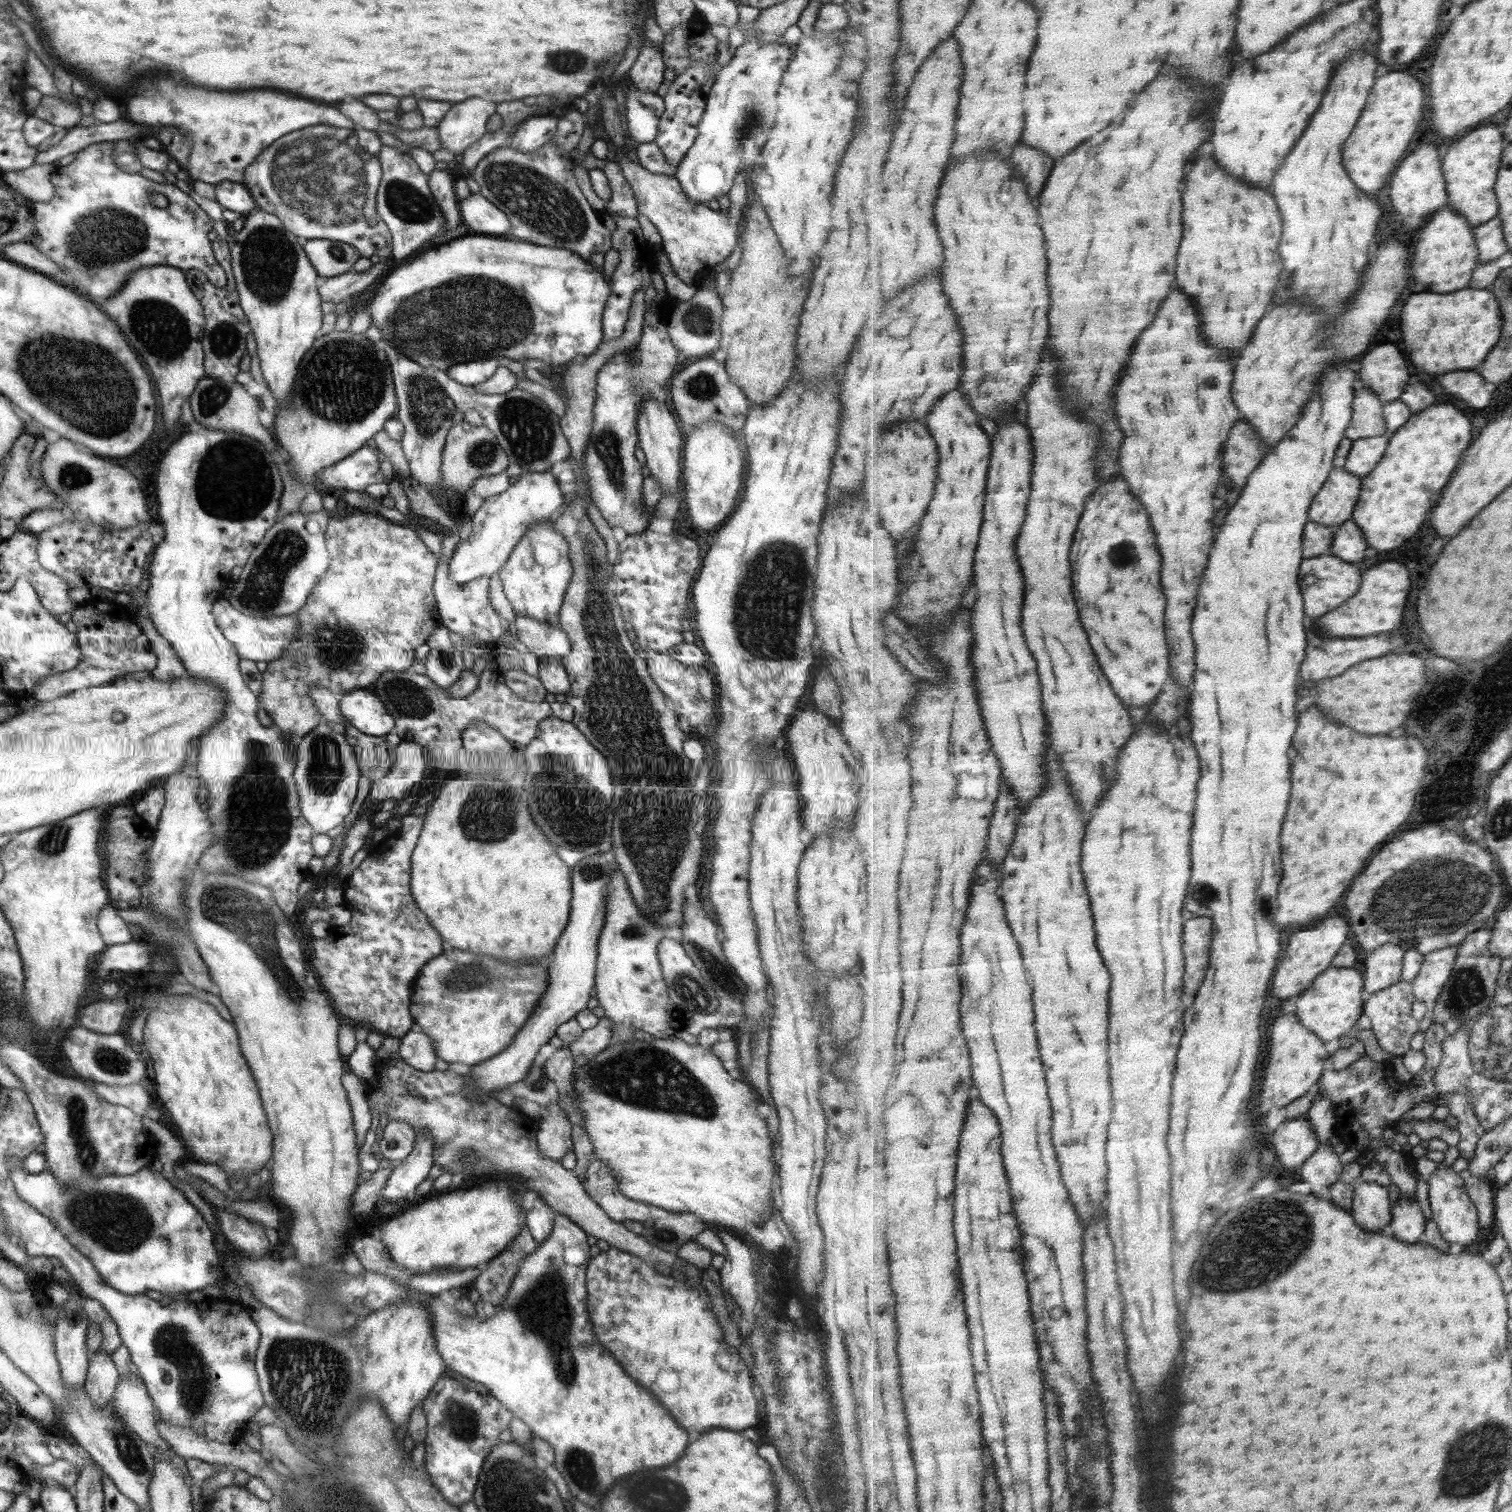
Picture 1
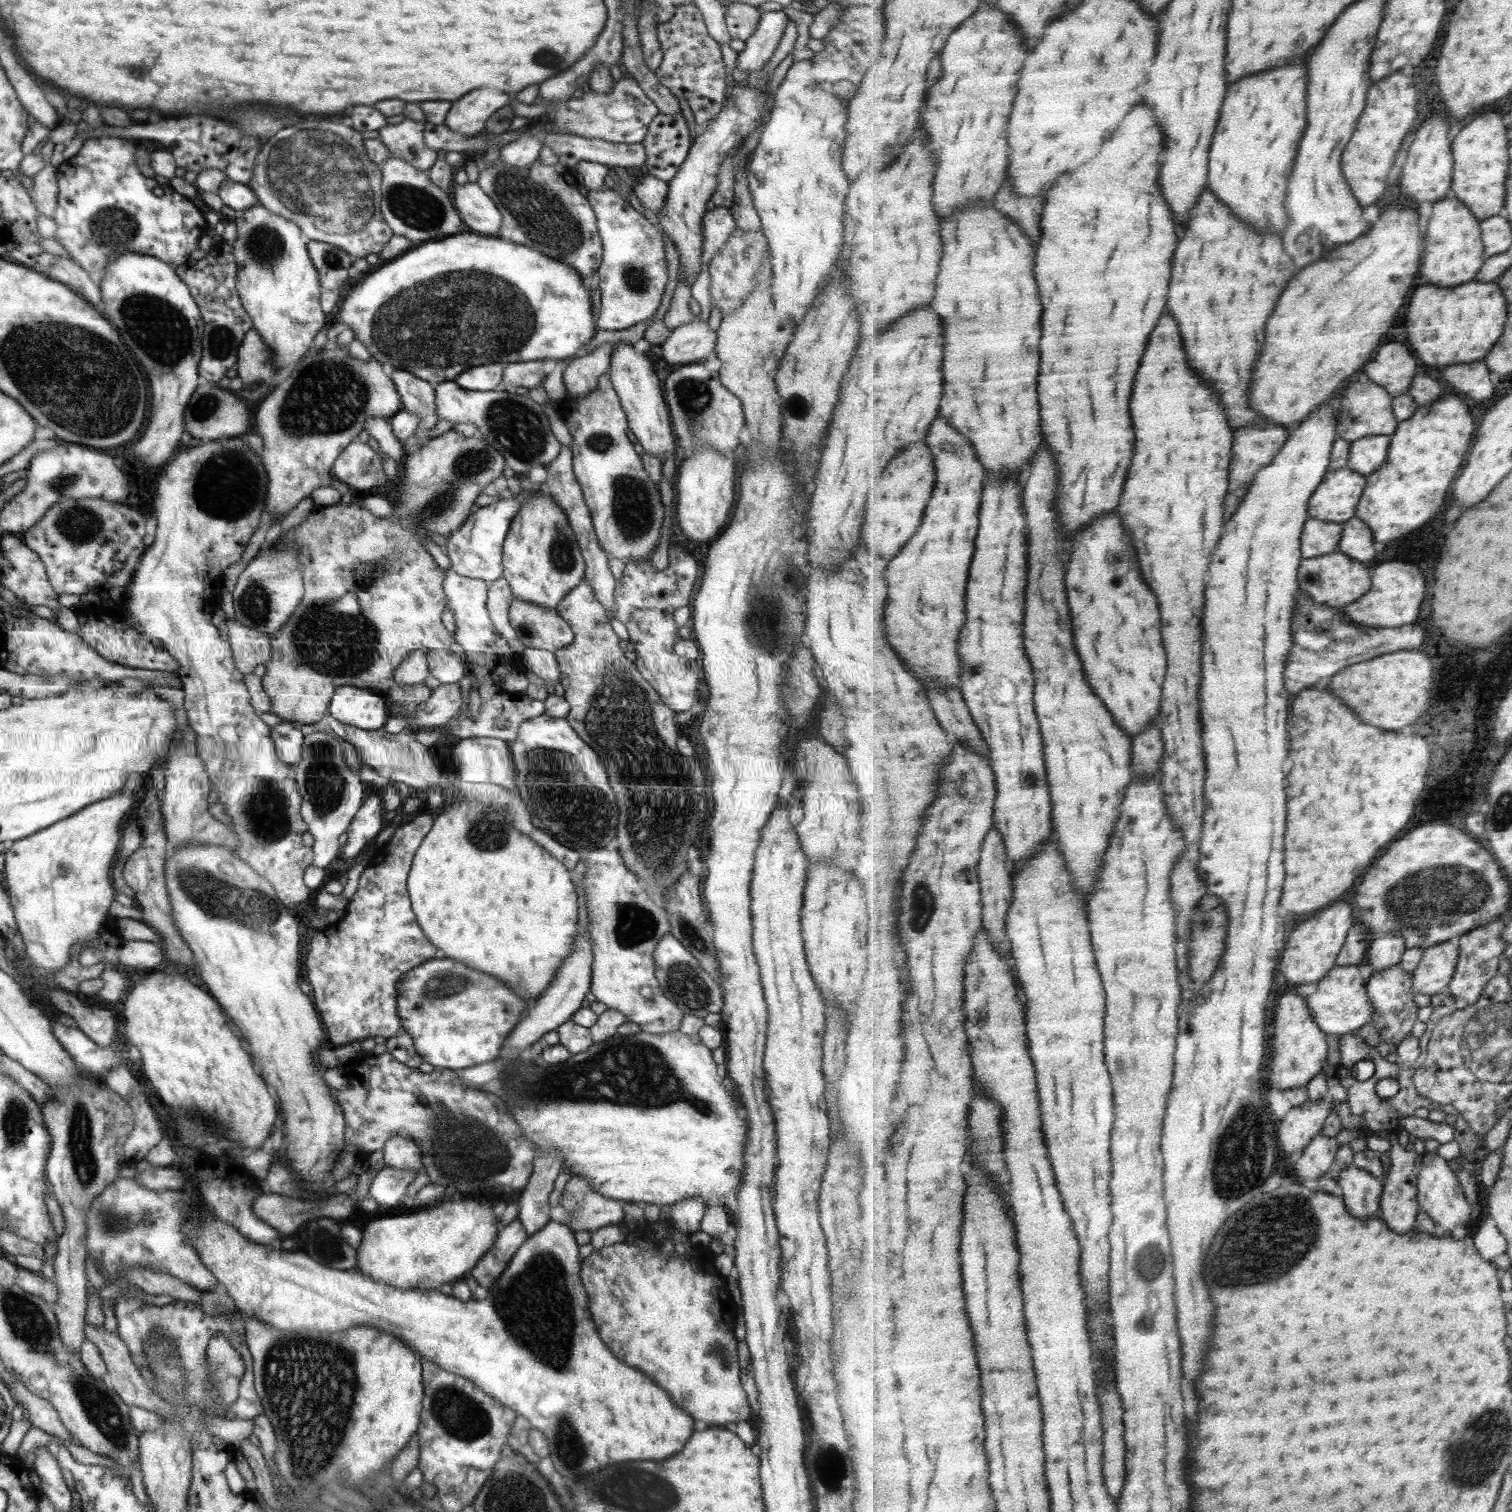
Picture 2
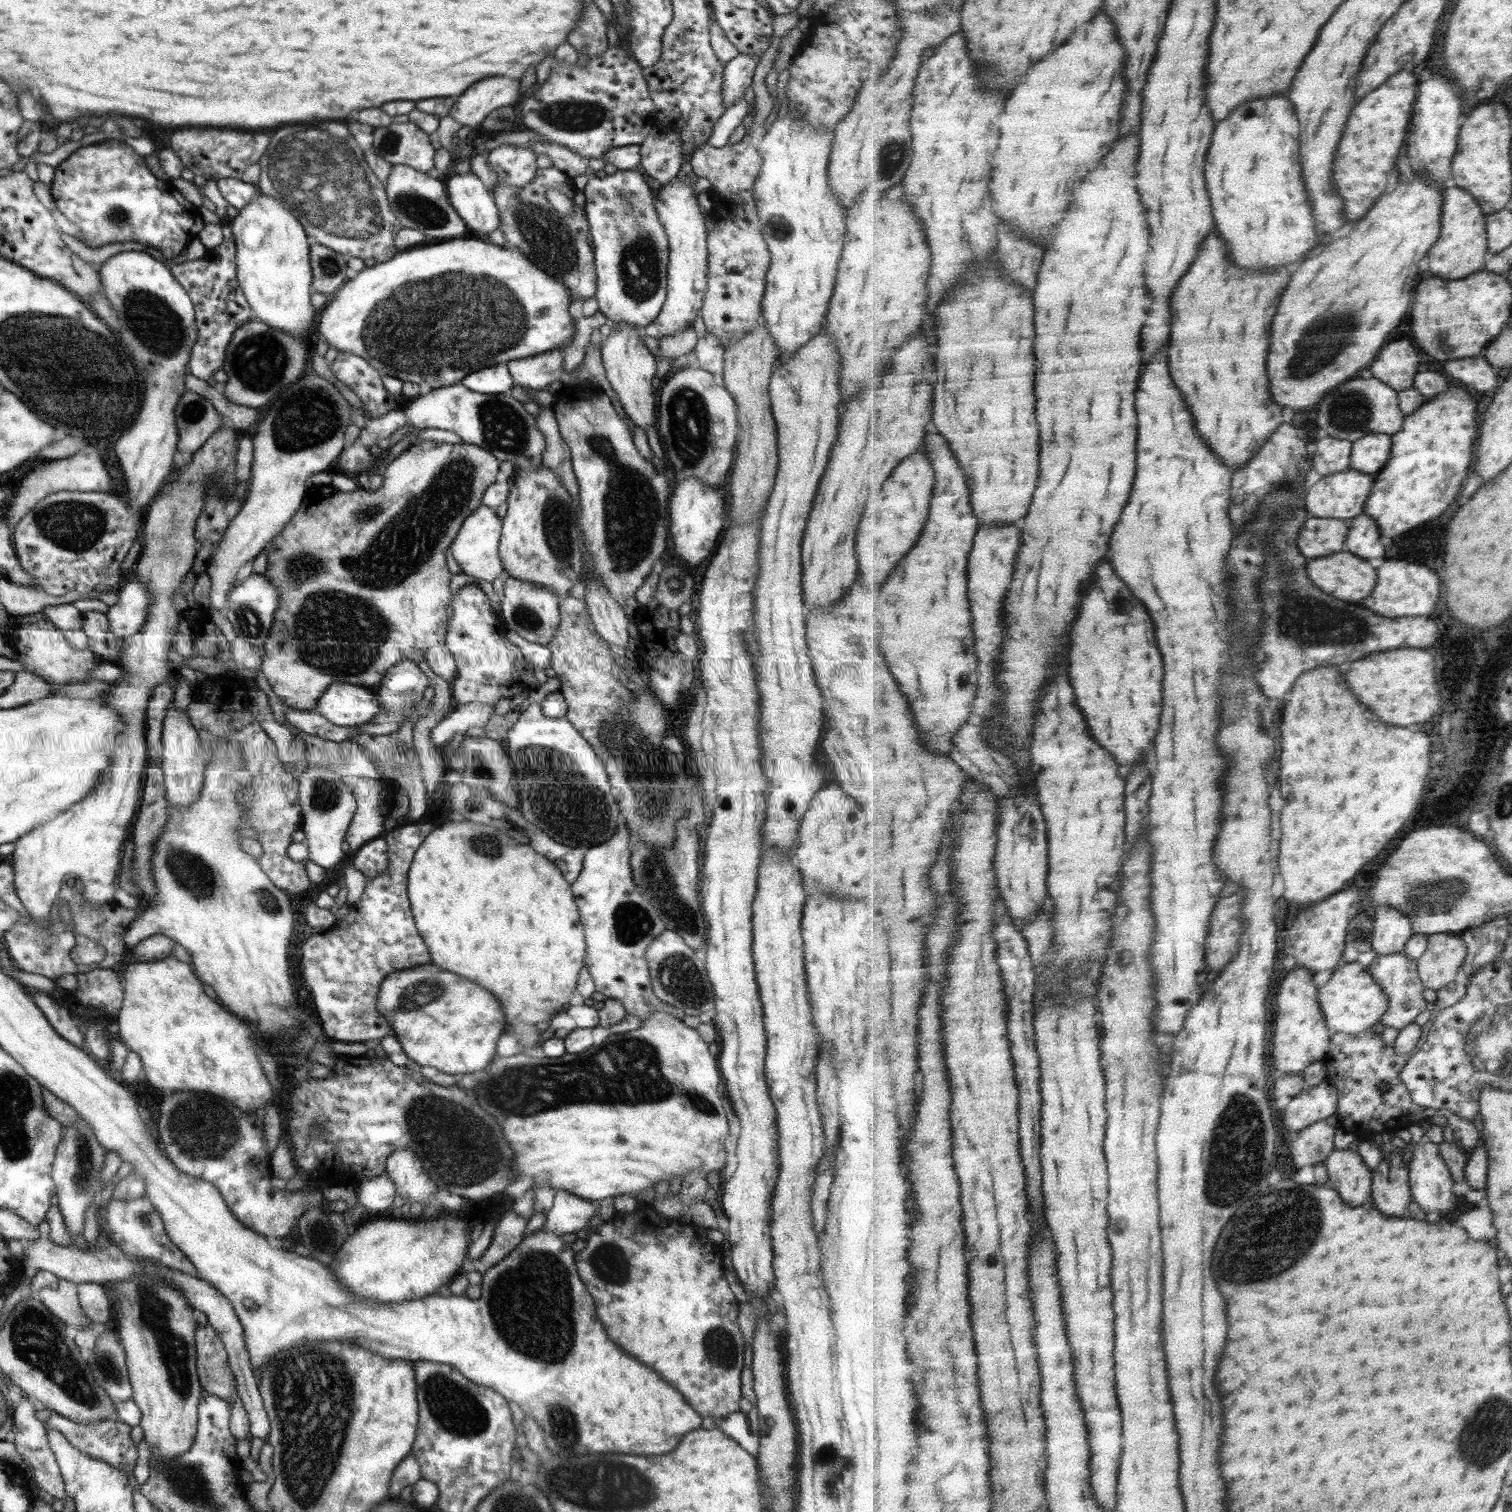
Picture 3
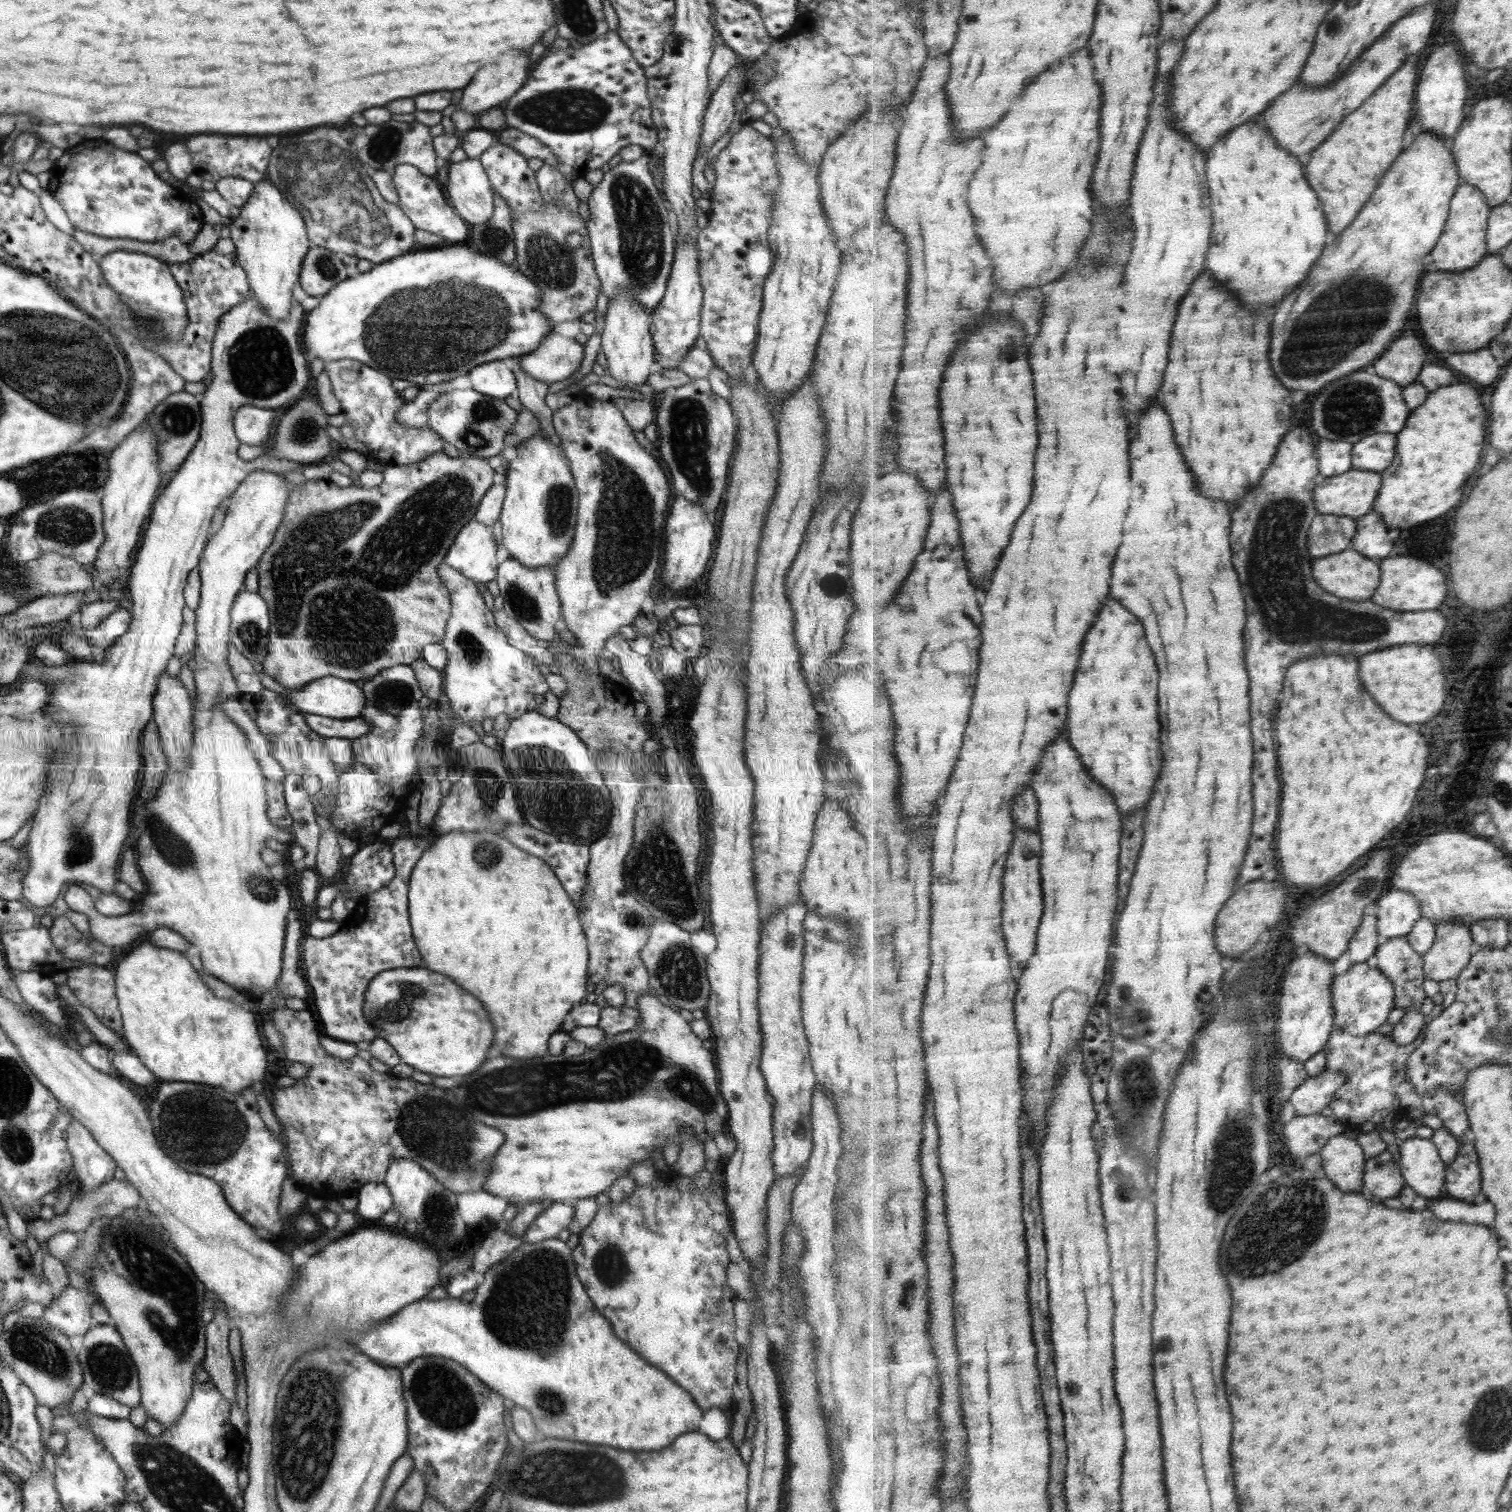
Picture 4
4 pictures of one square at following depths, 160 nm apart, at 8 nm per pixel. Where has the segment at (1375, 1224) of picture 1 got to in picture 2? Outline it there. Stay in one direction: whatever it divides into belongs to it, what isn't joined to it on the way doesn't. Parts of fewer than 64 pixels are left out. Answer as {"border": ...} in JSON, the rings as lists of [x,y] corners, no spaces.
{"border":[[[1348,1167],[1336,1174],[1352,1214],[1364,1219],[1381,1217],[1385,1183],[1380,1178],[1362,1167]]]}

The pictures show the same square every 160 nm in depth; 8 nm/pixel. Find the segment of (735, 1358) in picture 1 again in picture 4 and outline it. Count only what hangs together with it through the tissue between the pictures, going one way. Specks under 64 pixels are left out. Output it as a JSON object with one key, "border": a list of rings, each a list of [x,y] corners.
{"border":[[[657,1172],[657,1179],[647,1185],[636,1186],[634,1192],[624,1200],[619,1203],[609,1202],[599,1207],[592,1222],[579,1235],[579,1243],[573,1248],[573,1259],[576,1264],[578,1279],[582,1282],[590,1300],[594,1302],[594,1306],[598,1310],[602,1310],[600,1314],[604,1314],[604,1318],[608,1318],[612,1322],[614,1334],[618,1338],[622,1338],[622,1341],[628,1342],[628,1346],[632,1346],[644,1360],[652,1362],[652,1366],[664,1370],[678,1386],[682,1386],[690,1392],[690,1396],[694,1396],[694,1400],[700,1404],[702,1410],[710,1408],[724,1410],[731,1406],[732,1401],[734,1401],[735,1364],[742,1352],[742,1346],[736,1341],[734,1335],[734,1332],[736,1332],[734,1302],[737,1297],[726,1283],[728,1279],[726,1271],[731,1262],[730,1254],[726,1249],[726,1236],[732,1228],[725,1201],[725,1189],[722,1183],[716,1186],[711,1183],[704,1190],[700,1190],[694,1185],[684,1190],[684,1192],[678,1192],[675,1183],[676,1176],[673,1173],[661,1177],[661,1174]]]}

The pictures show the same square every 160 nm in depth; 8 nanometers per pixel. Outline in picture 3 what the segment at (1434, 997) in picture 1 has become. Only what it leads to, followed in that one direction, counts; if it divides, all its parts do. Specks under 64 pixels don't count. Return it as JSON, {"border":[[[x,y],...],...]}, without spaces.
{"border":[[[1440,933],[1431,937],[1429,949],[1419,960],[1419,971],[1427,988],[1442,990],[1462,974],[1469,953],[1462,934]]]}

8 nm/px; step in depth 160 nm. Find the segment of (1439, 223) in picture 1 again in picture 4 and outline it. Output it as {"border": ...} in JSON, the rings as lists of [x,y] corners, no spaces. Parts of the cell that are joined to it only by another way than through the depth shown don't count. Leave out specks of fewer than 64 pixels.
{"border":[[[1468,182],[1459,186],[1452,201],[1447,229],[1432,254],[1432,258],[1436,258],[1436,264],[1442,270],[1458,270],[1458,272],[1468,270],[1468,268],[1478,266],[1490,254],[1488,235],[1492,209],[1480,187]]]}

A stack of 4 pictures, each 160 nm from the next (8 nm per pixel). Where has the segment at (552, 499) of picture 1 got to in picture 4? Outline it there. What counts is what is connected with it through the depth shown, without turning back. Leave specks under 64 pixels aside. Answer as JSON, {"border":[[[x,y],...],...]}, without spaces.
{"border":[[[472,519],[456,535],[444,562],[474,583],[486,585],[496,578],[496,550],[498,545],[491,529]]]}

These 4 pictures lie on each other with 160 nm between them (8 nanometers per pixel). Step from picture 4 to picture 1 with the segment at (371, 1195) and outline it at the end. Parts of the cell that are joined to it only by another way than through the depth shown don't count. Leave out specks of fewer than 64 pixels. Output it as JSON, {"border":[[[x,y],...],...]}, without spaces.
{"border":[[[425,1130],[418,1132],[414,1150],[401,1163],[394,1164],[388,1180],[385,1180],[381,1192],[383,1202],[402,1202],[415,1192],[434,1166],[433,1150],[433,1142]]]}

